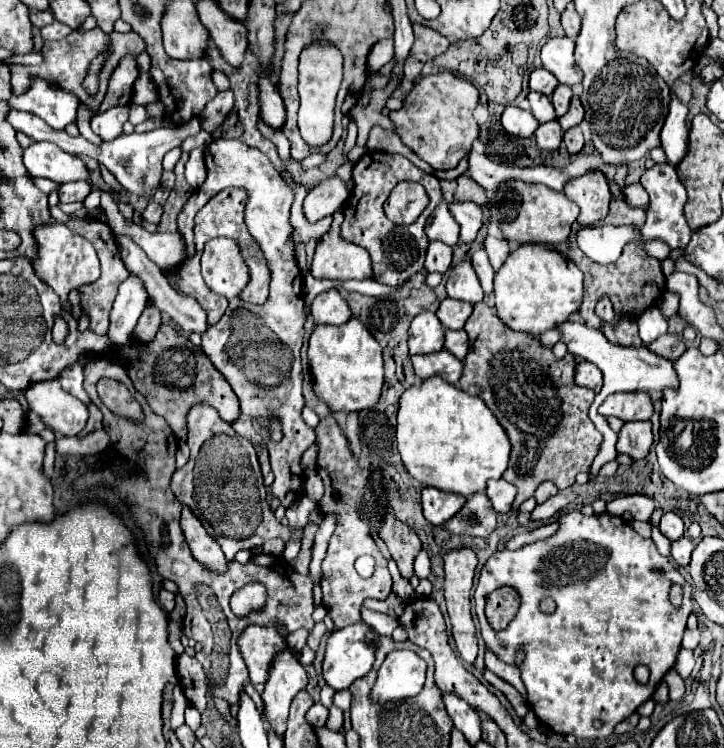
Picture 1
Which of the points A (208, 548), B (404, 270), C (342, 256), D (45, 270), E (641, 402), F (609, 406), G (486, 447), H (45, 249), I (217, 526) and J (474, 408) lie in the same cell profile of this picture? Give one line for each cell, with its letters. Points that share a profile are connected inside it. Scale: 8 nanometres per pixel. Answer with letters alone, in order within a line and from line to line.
A
B
C
D H
E F
G J
I

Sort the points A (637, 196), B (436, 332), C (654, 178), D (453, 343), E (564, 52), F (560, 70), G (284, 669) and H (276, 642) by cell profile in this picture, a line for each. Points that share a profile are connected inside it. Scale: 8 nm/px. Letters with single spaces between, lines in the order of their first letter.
A
B
C
D
E F
G
H

